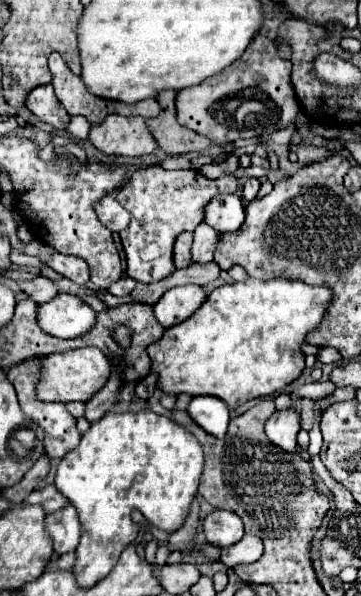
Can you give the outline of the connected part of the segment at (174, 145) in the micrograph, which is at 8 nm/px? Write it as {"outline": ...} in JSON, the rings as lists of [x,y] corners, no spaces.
{"outline":[[[166,89],[158,93],[156,99],[160,103],[160,113],[154,119],[146,119],[146,125],[162,151],[166,151],[168,155],[182,155],[182,153],[202,151],[214,145],[212,141],[190,131],[188,127],[180,127],[176,119],[176,105],[174,105],[176,91]]]}

